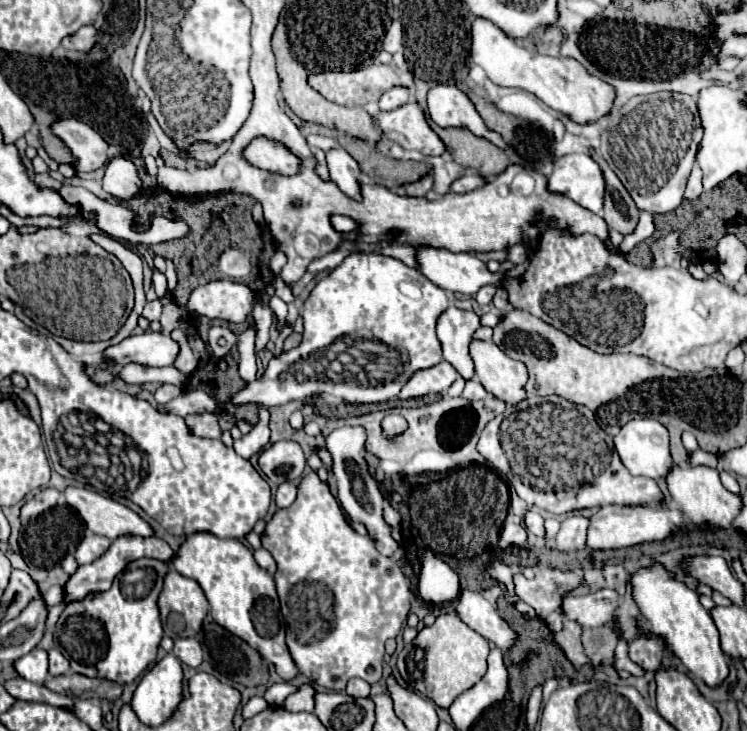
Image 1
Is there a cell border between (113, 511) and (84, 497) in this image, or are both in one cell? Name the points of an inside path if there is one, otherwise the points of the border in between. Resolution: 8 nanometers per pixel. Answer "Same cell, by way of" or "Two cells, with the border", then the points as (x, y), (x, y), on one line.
Same cell, by way of (100, 501)

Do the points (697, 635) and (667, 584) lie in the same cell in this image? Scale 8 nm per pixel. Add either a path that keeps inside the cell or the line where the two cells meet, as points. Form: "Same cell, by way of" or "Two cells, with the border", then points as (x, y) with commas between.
Same cell, by way of (681, 607)

